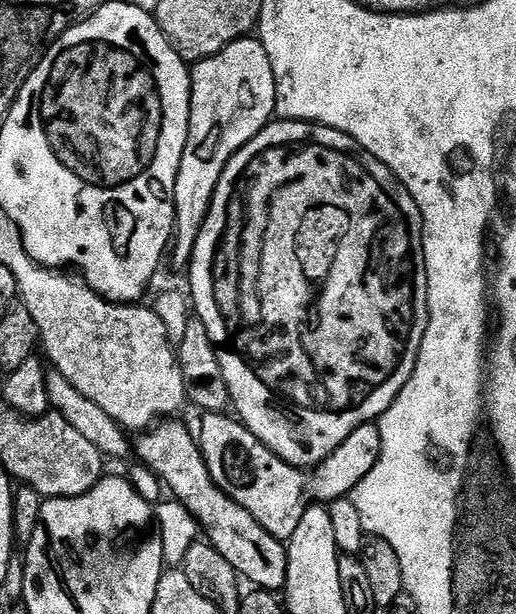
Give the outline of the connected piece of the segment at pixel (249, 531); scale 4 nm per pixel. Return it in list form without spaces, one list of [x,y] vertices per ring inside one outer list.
[[[175,418],[156,423],[150,432],[152,468],[175,491],[174,499],[198,520],[206,539],[221,554],[221,558],[225,558],[225,562],[229,562],[229,566],[233,566],[244,581],[252,580],[256,589],[273,593],[286,589],[287,549],[284,541],[269,534],[269,530],[260,526],[249,510],[223,493],[211,476],[196,433],[178,424]]]

